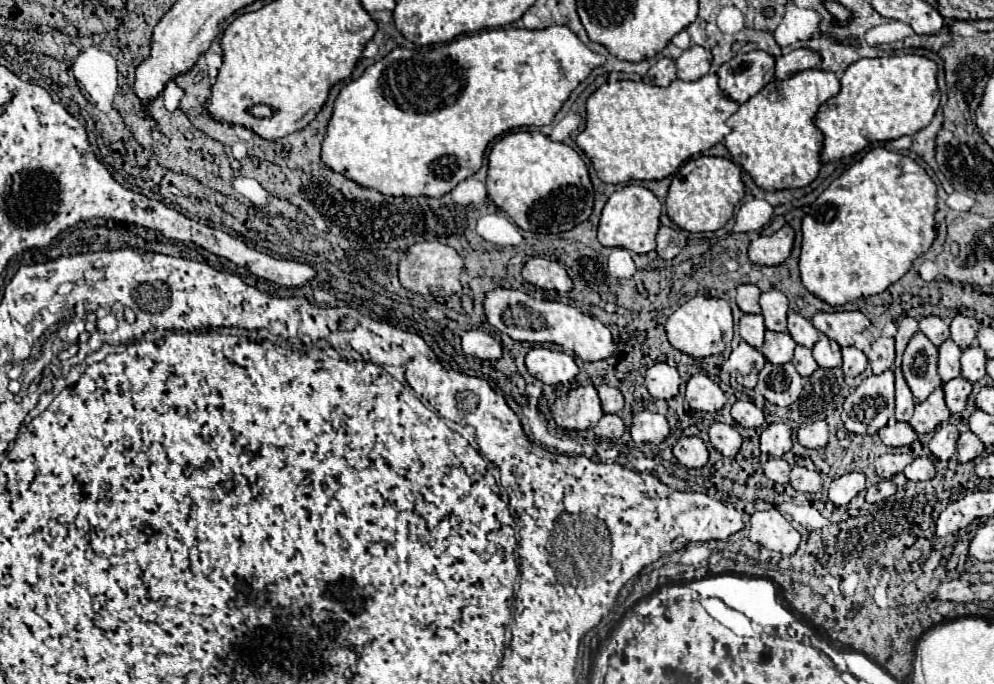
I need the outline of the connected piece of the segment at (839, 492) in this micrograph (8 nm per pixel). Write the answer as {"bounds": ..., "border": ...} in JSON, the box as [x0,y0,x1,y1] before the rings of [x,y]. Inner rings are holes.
{"bounds":[828,473,866,507],"border":[[[846,473],[846,475],[842,475],[830,483],[828,501],[836,507],[848,505],[866,487],[864,483],[866,483],[864,473]]]}

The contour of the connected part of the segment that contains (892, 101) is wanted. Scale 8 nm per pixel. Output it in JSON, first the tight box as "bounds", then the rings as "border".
{"bounds":[814,55,940,163],"border":[[[920,55],[860,59],[844,71],[840,85],[840,93],[830,97],[814,117],[814,125],[824,133],[822,163],[850,157],[870,143],[918,133],[932,121],[940,103],[936,63]]]}

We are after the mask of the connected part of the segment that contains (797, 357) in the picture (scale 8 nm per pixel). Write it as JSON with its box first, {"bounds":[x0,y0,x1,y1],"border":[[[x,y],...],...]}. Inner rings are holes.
{"bounds":[792,345,818,377],"border":[[[798,345],[796,351],[794,351],[794,359],[792,359],[792,363],[794,363],[796,371],[798,371],[802,377],[810,377],[810,375],[818,369],[818,363],[814,361],[812,351],[806,349],[806,347],[800,347],[800,345]]]}

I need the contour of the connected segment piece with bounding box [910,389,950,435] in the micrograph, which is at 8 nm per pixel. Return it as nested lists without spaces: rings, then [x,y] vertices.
[[[936,389],[922,405],[916,405],[910,425],[918,435],[924,435],[934,431],[940,423],[946,423],[948,417],[950,417],[950,411],[946,409],[942,389]]]

